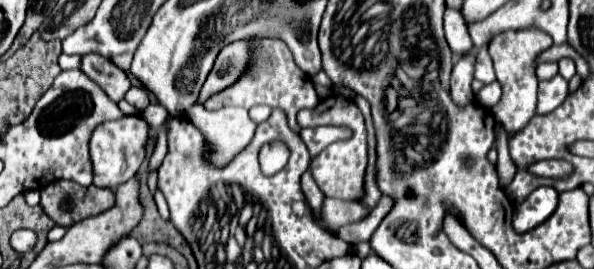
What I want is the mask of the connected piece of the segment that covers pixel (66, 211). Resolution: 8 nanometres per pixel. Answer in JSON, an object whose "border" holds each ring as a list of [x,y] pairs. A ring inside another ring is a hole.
{"border":[[[60,180],[44,186],[40,190],[42,210],[58,224],[72,226],[88,216],[96,216],[114,206],[116,196],[112,190],[96,188],[96,186],[80,186],[76,182]]]}

